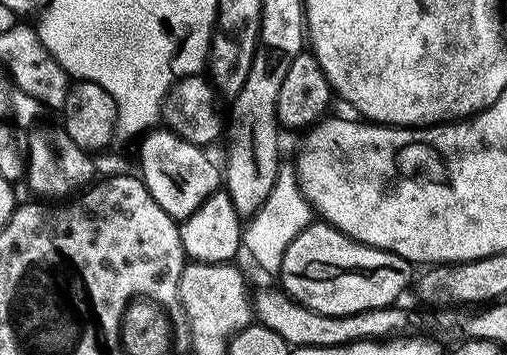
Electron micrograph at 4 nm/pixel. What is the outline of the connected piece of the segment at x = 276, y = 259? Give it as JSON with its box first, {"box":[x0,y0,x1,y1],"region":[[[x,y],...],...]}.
{"box":[242,164,313,276],"region":[[[291,164],[280,165],[275,183],[269,188],[265,200],[255,209],[255,213],[246,219],[243,226],[242,249],[271,276],[278,275],[285,248],[305,227],[311,225],[313,211],[307,197],[301,192],[299,181],[295,178],[295,167]]]}

